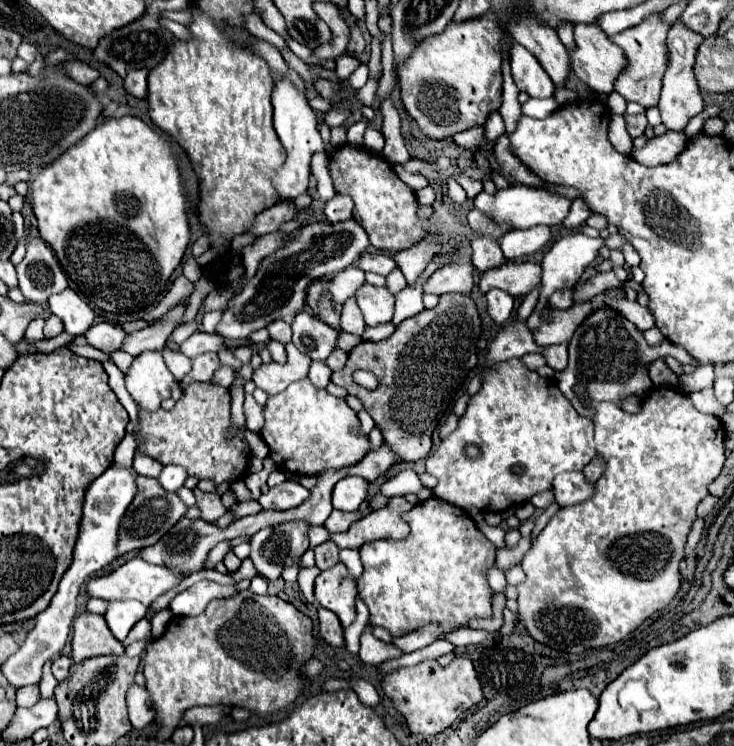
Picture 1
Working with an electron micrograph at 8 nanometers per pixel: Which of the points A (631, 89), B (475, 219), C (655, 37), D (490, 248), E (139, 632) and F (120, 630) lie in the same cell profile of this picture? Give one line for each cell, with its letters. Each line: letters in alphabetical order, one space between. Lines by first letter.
A C
B D
E
F

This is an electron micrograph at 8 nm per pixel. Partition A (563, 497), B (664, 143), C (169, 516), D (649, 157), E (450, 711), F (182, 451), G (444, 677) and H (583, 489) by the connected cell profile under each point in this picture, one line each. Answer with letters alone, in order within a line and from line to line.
A H
B D
C
E G
F

